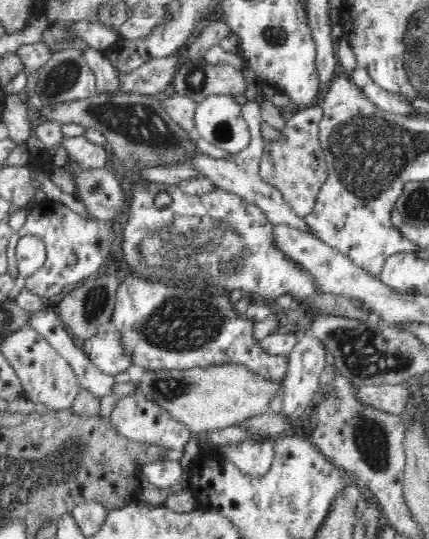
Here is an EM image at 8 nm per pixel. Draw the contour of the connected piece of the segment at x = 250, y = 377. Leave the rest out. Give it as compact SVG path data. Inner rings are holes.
M219 362L211 366L195 366L188 370L145 372L138 382L138 389L145 391L147 397L155 397L165 409L190 430L190 437L184 446L181 466L185 470L193 459L193 454L200 452L194 436L211 430L225 430L239 426L243 422L257 418L271 411L273 400L285 395L284 377L271 379L257 371L250 370L245 364L237 362Z

